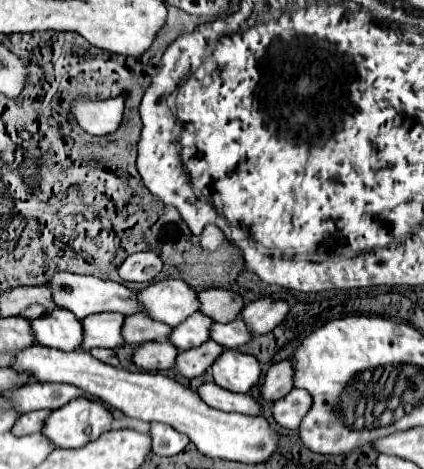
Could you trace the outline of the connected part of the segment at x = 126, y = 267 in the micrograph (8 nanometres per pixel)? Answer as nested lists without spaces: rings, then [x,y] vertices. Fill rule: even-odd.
[[[138,252],[128,256],[120,266],[120,278],[126,282],[152,282],[162,270],[162,260],[154,252]]]

